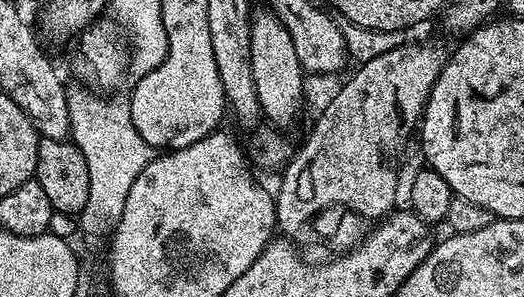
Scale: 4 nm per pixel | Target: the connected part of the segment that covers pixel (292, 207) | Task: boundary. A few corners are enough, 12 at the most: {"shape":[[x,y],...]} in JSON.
{"shape":[[449,49],[371,57],[274,194],[286,240],[354,249]]}

